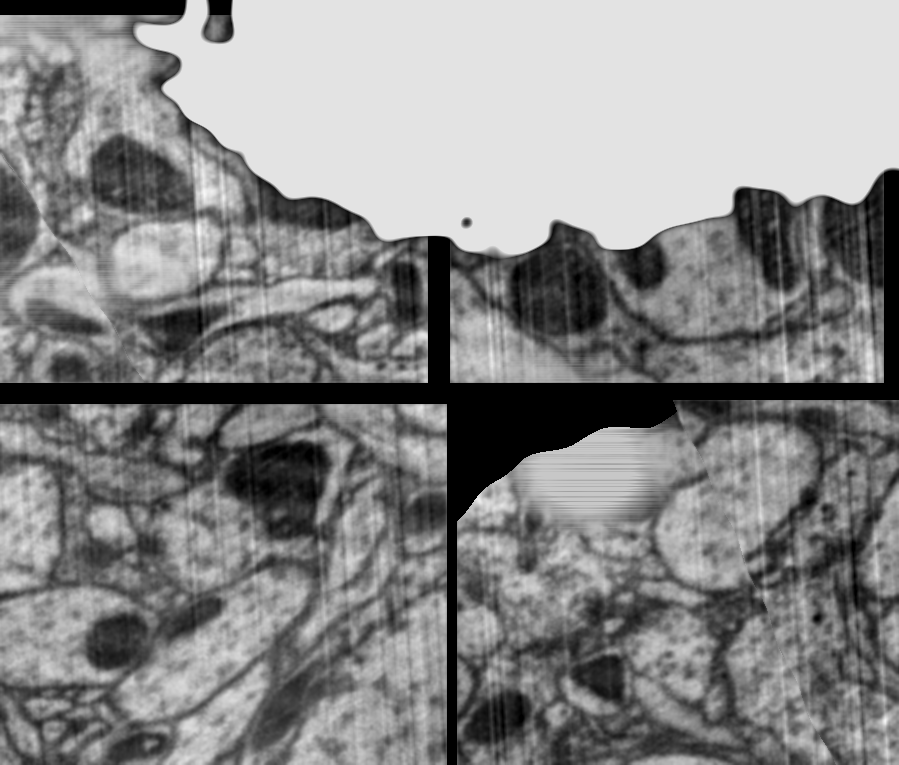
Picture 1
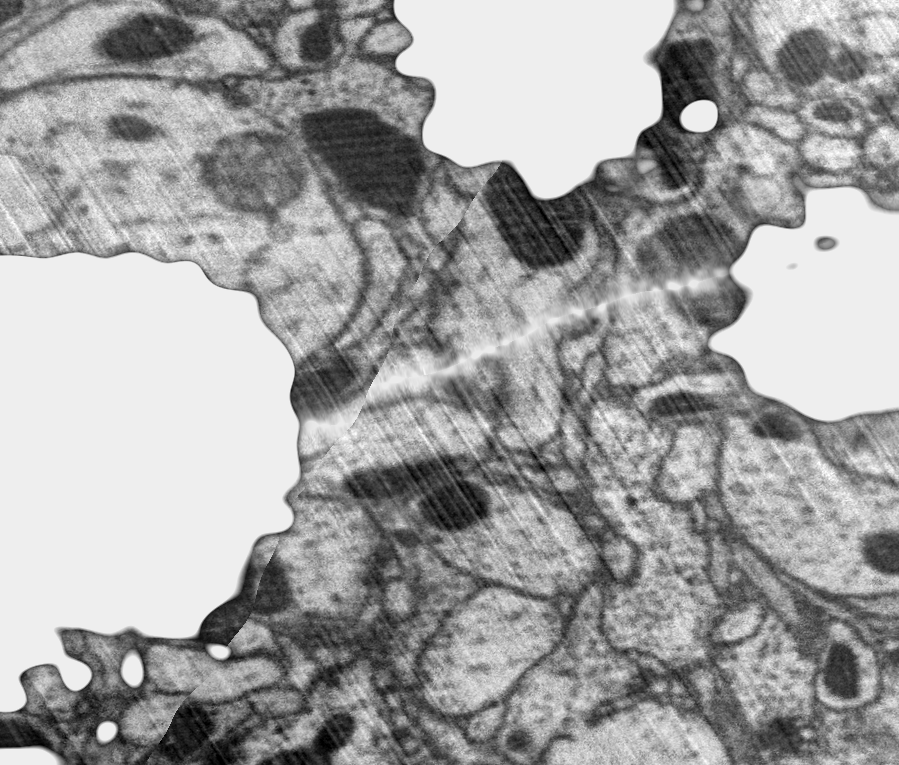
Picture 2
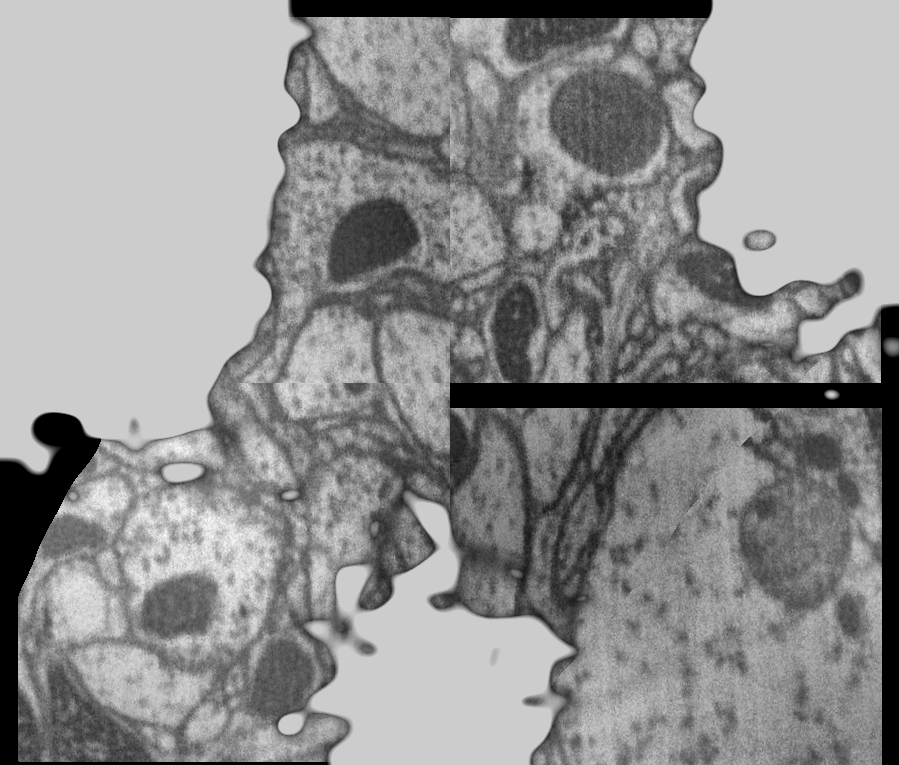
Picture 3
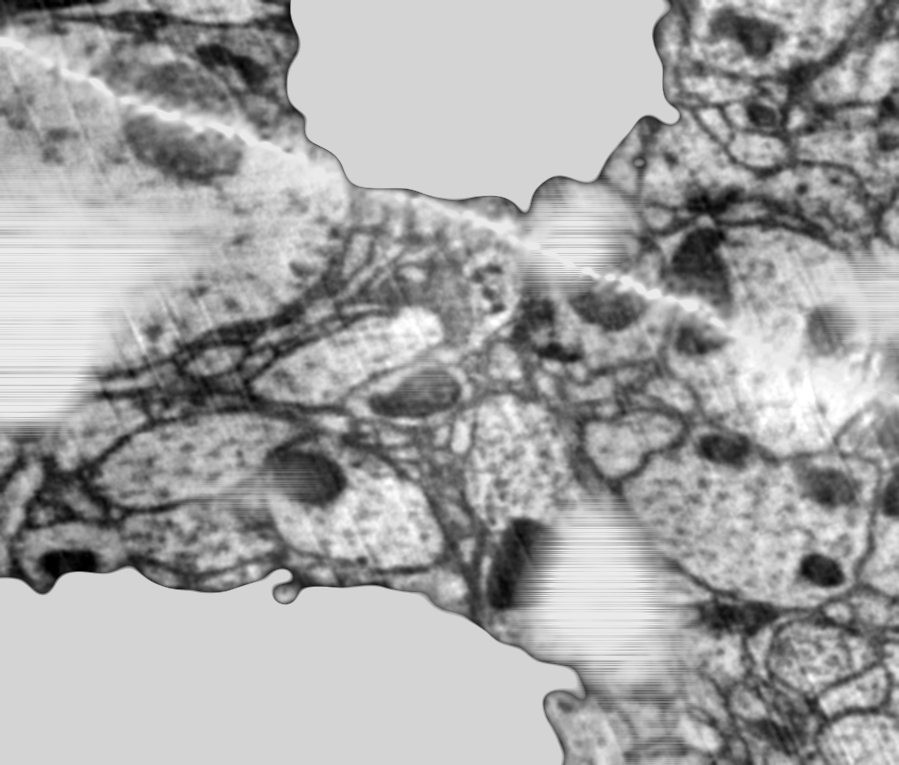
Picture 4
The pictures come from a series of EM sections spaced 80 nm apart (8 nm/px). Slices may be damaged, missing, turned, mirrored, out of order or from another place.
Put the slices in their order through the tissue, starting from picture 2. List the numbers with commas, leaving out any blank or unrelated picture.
2, 1, 3, 4

